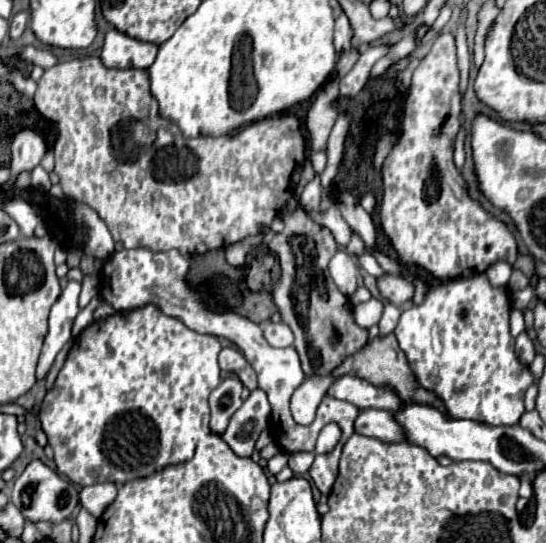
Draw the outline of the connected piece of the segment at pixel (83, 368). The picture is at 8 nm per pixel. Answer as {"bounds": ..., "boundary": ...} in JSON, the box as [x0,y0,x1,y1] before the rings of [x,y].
{"bounds":[40,308,222,486],"boundary":[[[144,308],[144,312],[118,312],[118,314],[110,316],[108,320],[98,322],[98,330],[92,330],[92,326],[88,326],[74,340],[74,346],[66,358],[66,364],[62,366],[62,370],[54,382],[54,388],[48,390],[48,394],[42,402],[42,410],[40,410],[42,430],[46,432],[48,444],[54,450],[54,462],[56,462],[58,472],[68,476],[72,482],[76,482],[80,486],[92,486],[98,482],[126,484],[134,478],[150,476],[170,464],[180,464],[180,462],[190,460],[194,456],[194,448],[196,448],[198,440],[204,438],[206,434],[210,434],[208,432],[208,396],[222,382],[222,372],[218,368],[218,352],[220,350],[222,350],[222,346],[216,336],[192,332],[180,320],[168,318],[162,312],[156,312],[156,308]]]}

